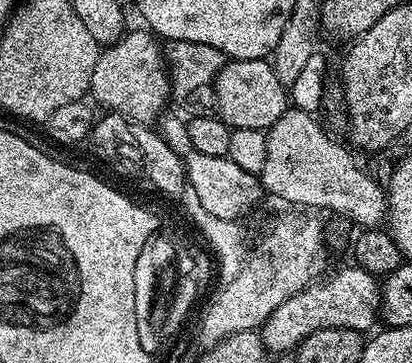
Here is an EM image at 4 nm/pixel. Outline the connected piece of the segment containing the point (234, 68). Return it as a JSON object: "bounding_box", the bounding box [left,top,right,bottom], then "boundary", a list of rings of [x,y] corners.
{"bounding_box":[214,59,289,130],"boundary":[[[228,59],[215,76],[214,111],[227,127],[245,130],[268,130],[289,109],[288,85],[277,78],[270,59],[233,60]]]}

